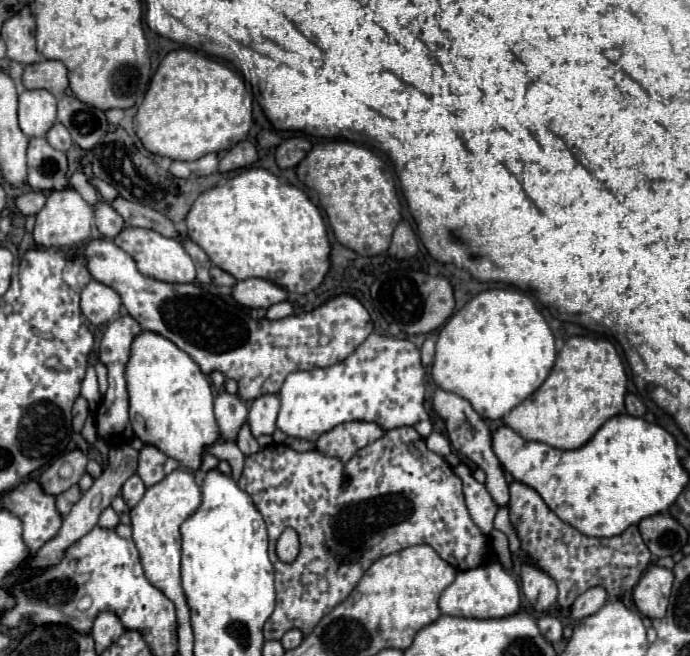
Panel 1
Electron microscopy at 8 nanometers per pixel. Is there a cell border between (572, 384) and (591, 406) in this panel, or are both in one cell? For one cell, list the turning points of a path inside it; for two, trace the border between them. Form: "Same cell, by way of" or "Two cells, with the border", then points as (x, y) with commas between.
Same cell, by way of (578, 398)

